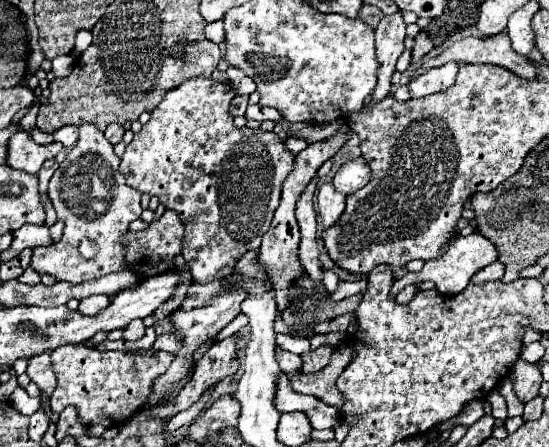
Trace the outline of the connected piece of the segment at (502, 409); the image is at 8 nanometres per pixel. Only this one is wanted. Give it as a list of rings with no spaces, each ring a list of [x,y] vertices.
[[[493,390],[487,400],[491,402],[493,406],[493,418],[499,418],[499,420],[507,420],[507,404],[505,404],[505,398],[499,394],[499,390]]]

